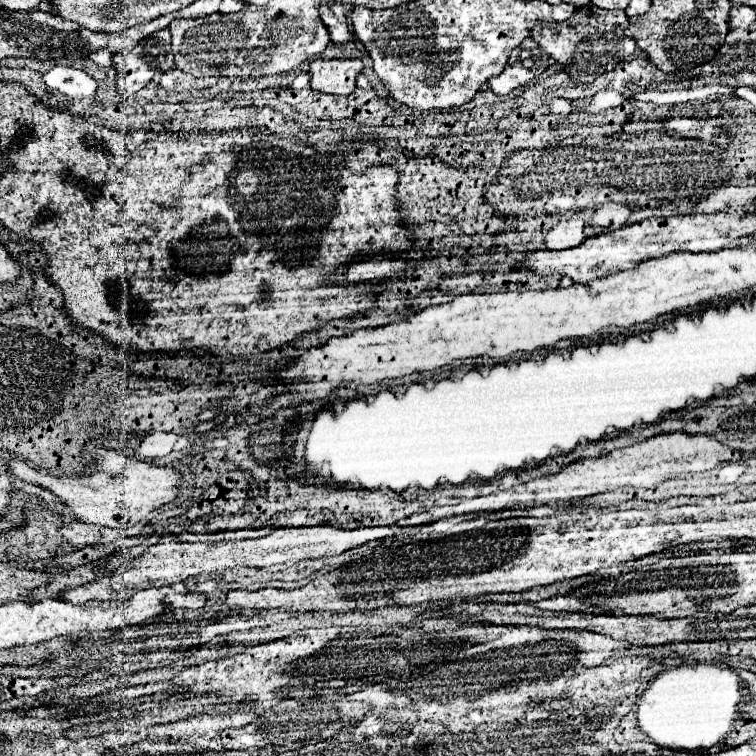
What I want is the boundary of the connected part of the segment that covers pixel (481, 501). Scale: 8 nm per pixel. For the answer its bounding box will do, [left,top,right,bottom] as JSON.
[454,431,742,515]

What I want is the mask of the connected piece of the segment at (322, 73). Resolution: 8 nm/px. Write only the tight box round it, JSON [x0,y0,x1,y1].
[310,59,362,95]

